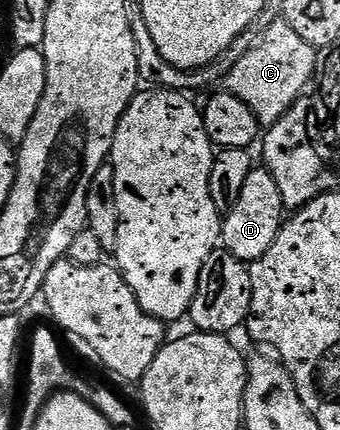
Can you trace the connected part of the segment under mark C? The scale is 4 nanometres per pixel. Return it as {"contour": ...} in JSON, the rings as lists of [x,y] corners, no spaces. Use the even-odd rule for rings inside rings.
{"contour":[[[281,21],[270,25],[270,29],[266,29],[266,33],[260,36],[254,49],[250,49],[250,53],[246,53],[246,57],[242,57],[242,61],[238,61],[238,65],[234,65],[234,69],[230,69],[228,76],[222,80],[222,87],[223,90],[246,101],[261,125],[271,125],[277,123],[296,104],[296,98],[309,90],[317,71],[317,48],[312,47],[310,41],[302,41],[302,37],[298,37],[298,33],[294,33],[294,29],[290,29],[288,23]]]}

